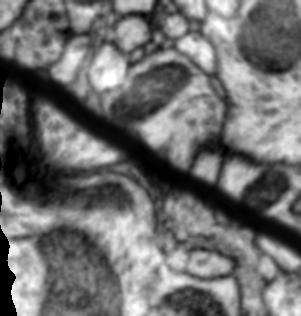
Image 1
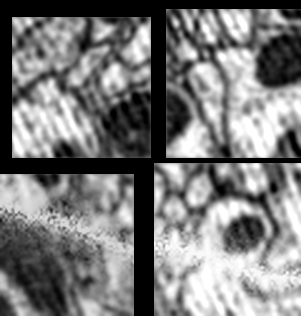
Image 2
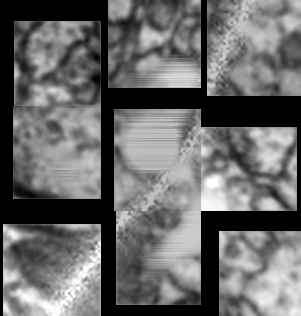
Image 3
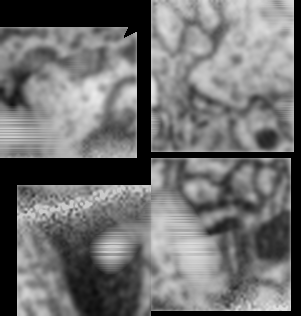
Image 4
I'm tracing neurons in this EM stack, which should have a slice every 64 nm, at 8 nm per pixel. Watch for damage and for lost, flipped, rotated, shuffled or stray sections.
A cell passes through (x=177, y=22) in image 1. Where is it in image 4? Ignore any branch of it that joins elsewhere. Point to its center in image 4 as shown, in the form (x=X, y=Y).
(x=268, y=178)

